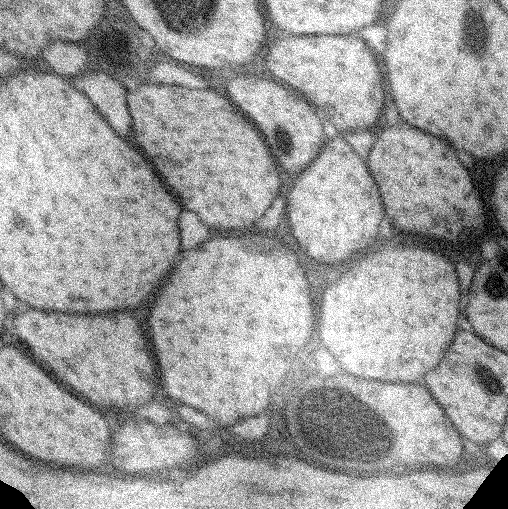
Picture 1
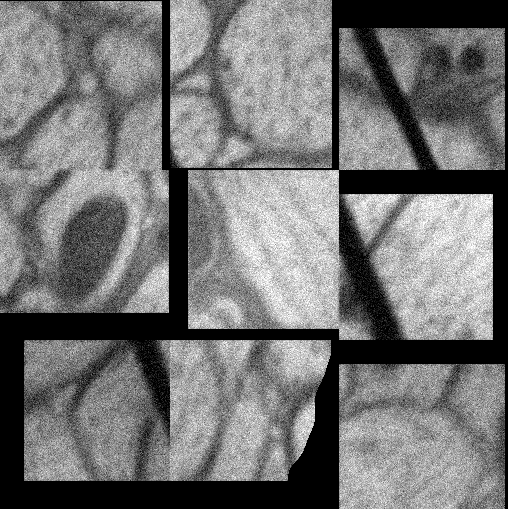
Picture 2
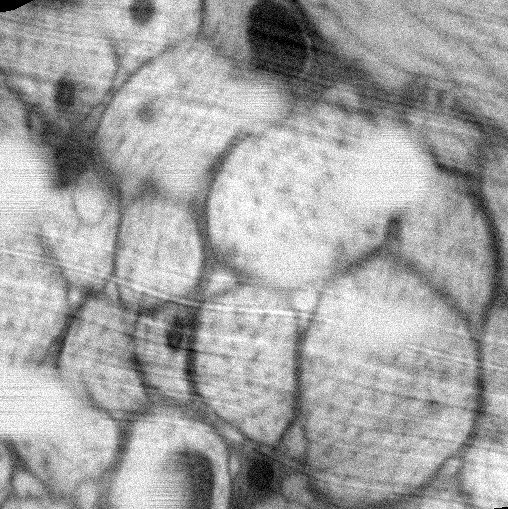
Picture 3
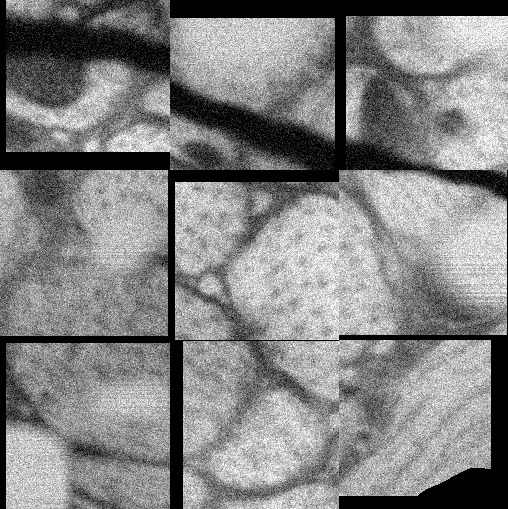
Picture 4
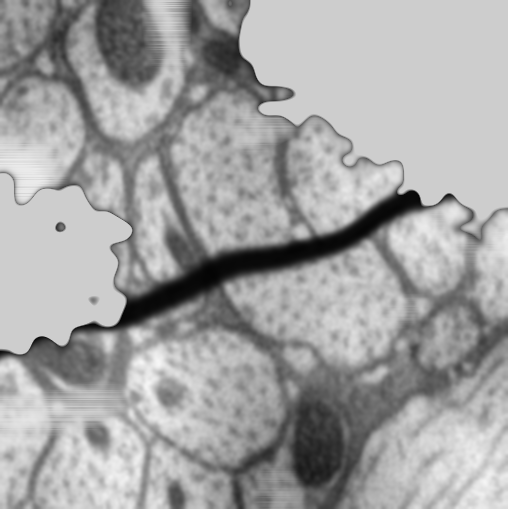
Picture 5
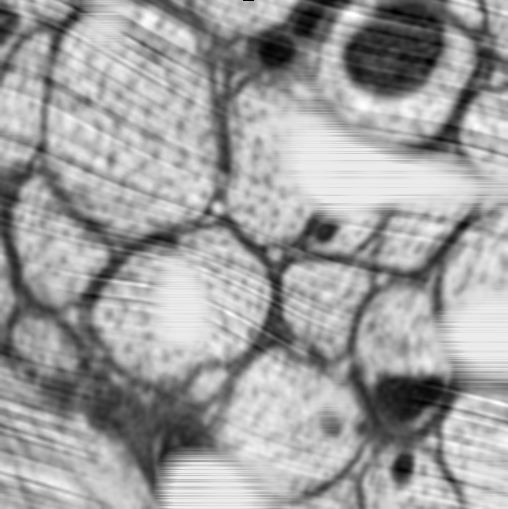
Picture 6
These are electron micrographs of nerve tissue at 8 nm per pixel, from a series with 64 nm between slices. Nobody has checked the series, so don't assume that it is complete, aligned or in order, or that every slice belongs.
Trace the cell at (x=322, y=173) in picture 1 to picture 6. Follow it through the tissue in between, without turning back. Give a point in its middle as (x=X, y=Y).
(x=316, y=301)

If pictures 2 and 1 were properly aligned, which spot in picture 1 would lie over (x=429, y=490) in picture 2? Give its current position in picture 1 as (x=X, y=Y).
(x=353, y=332)

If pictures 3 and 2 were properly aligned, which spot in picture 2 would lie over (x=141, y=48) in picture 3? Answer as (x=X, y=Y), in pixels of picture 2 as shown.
(x=381, y=385)

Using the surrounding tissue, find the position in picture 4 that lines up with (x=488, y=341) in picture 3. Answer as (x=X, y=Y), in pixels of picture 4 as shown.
(x=161, y=471)

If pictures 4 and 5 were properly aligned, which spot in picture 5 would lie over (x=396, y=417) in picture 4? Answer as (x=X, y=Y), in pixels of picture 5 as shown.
(x=442, y=393)

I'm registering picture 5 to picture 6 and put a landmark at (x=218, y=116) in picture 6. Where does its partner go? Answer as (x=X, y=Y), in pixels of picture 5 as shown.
(x=287, y=134)

